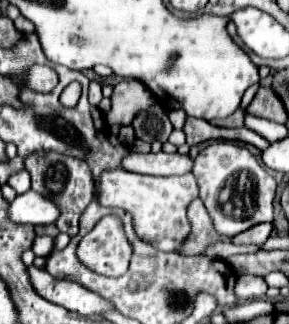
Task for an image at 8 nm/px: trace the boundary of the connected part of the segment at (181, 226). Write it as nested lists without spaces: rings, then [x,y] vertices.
[[[110,170],[100,178],[100,202],[104,206],[124,208],[134,216],[136,234],[166,252],[182,250],[184,242],[190,236],[190,220],[186,216],[188,200],[198,198],[198,182],[194,174],[174,176],[174,178],[158,178],[158,176],[142,176],[128,170]]]

